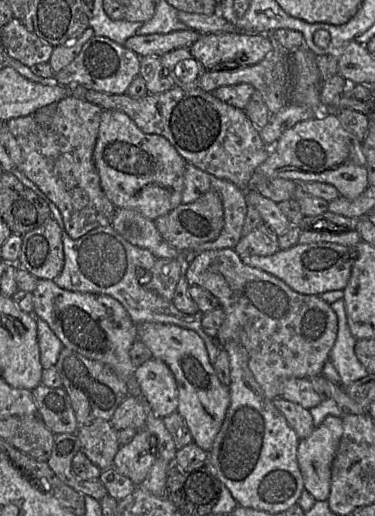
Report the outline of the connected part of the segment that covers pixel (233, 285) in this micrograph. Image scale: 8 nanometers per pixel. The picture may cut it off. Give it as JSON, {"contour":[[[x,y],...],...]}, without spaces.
{"contour":[[[234,248],[207,250],[195,256],[185,272],[188,284],[198,285],[211,292],[219,301],[225,318],[216,336],[223,348],[230,339],[238,339],[248,353],[249,368],[264,395],[274,400],[282,392],[282,384],[291,378],[322,375],[322,368],[337,337],[337,316],[319,295],[295,292],[277,277],[242,262]]]}

